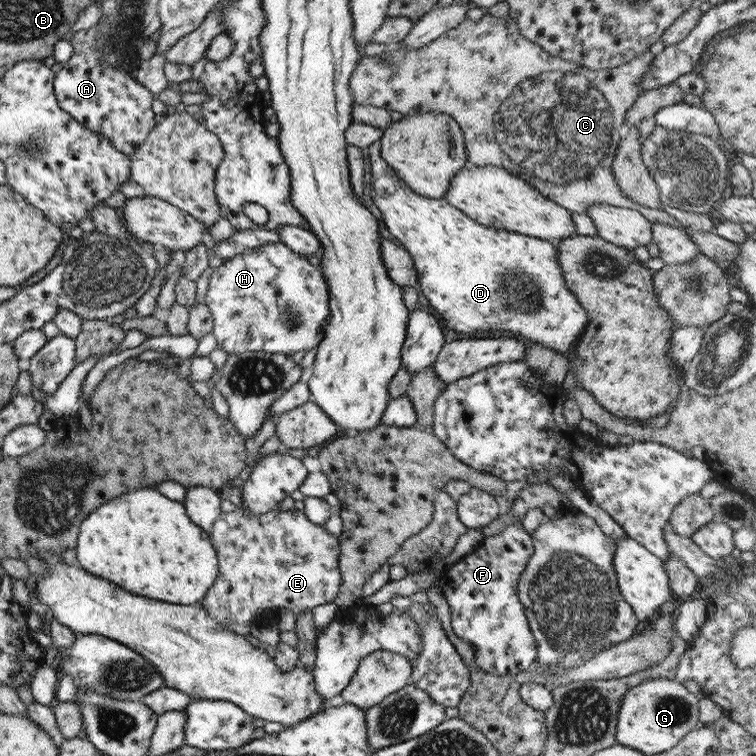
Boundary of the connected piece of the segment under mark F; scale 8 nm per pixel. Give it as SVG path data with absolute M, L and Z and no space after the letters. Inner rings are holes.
M520 521L502 524L503 531L483 537L470 554L446 566L438 579L450 612L451 632L469 643L479 670L495 676L525 672L537 657L535 639L517 598L517 581L533 553L530 535Z

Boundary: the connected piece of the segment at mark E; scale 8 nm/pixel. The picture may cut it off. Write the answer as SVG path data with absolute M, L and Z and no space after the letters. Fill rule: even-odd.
M235 507L231 512L222 512L211 525L211 542L215 546L218 577L200 600L203 609L217 624L231 630L233 624L255 624L267 616L277 616L281 608L301 614L319 604L333 602L341 582L339 573L339 539L327 532L323 525L313 524L302 511L267 511L259 515L245 513L243 507Z

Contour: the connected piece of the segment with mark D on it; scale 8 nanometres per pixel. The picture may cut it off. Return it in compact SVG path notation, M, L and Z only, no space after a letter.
M379 139L367 146L367 156L373 205L381 212L387 232L403 246L413 260L414 273L427 304L451 330L507 330L553 349L560 355L573 349L588 319L561 276L555 242L481 225L470 220L443 197L429 199L412 192L381 158Z

